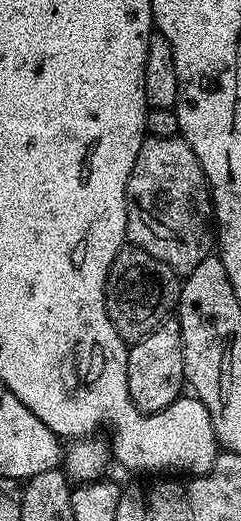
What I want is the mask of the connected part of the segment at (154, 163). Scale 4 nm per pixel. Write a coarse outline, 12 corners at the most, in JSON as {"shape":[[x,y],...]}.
{"shape":[[148,136],[127,239],[177,274],[214,248],[212,194],[180,136]]}

